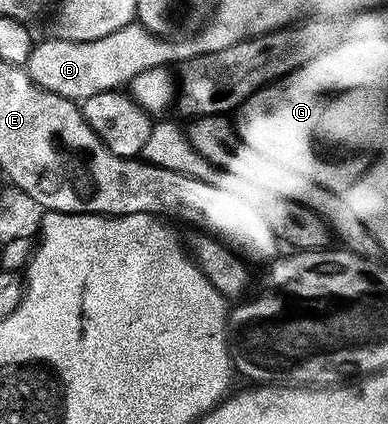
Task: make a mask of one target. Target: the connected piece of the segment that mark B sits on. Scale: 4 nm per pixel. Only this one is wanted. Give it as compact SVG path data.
M135 21L126 27L116 29L116 33L108 33L108 37L100 37L96 41L72 41L51 37L35 42L30 59L25 63L32 81L45 91L56 93L65 99L81 101L101 91L122 89L135 79L144 69L165 67L175 60L187 58L188 51L182 43L170 44L169 38L153 35L147 27Z

